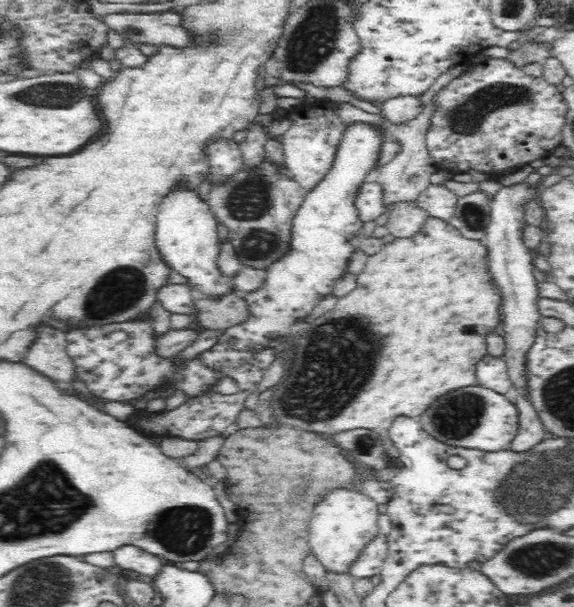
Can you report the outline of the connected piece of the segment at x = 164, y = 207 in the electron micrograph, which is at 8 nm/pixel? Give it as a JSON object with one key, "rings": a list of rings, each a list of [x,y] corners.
{"rings":[[[179,189],[162,201],[157,215],[154,245],[161,261],[170,272],[186,279],[185,286],[194,297],[207,298],[210,295],[224,295],[234,291],[231,278],[224,275],[218,267],[218,221],[209,210],[207,203],[202,201],[196,191]]]}

